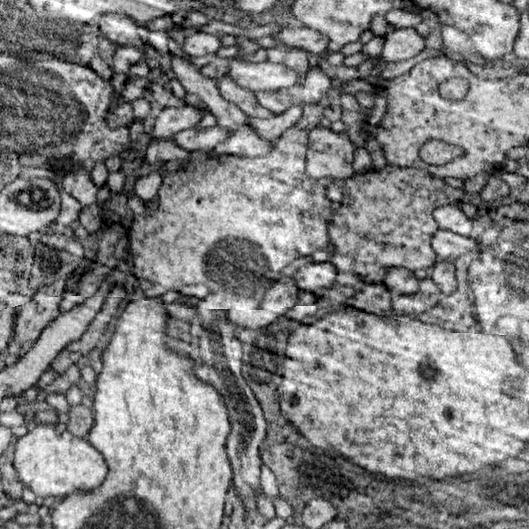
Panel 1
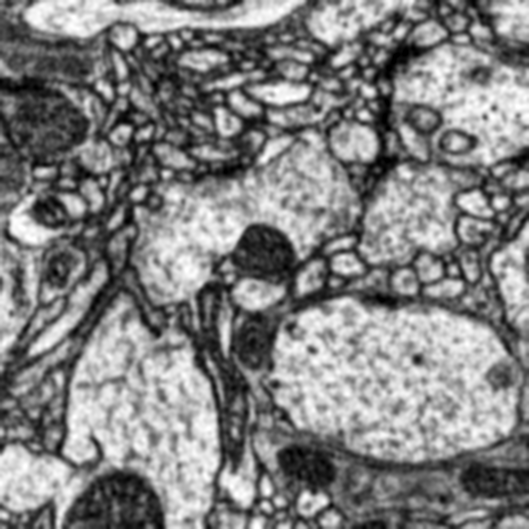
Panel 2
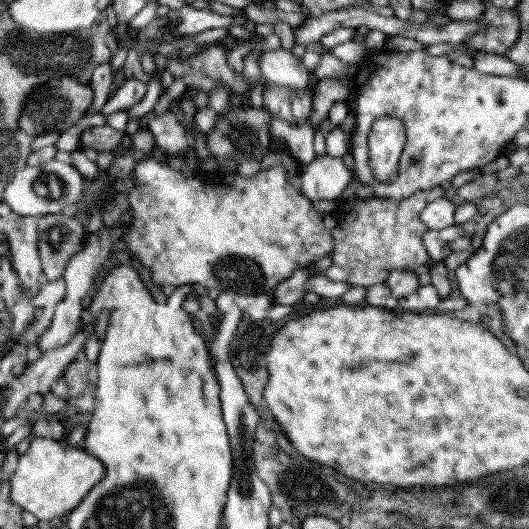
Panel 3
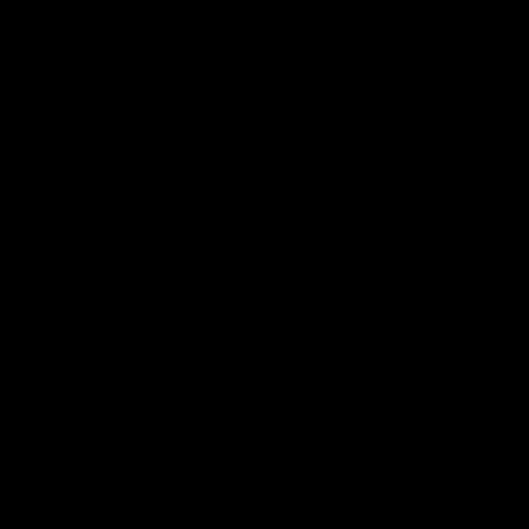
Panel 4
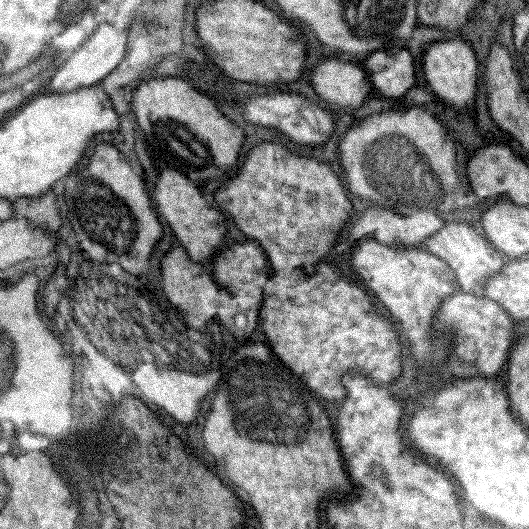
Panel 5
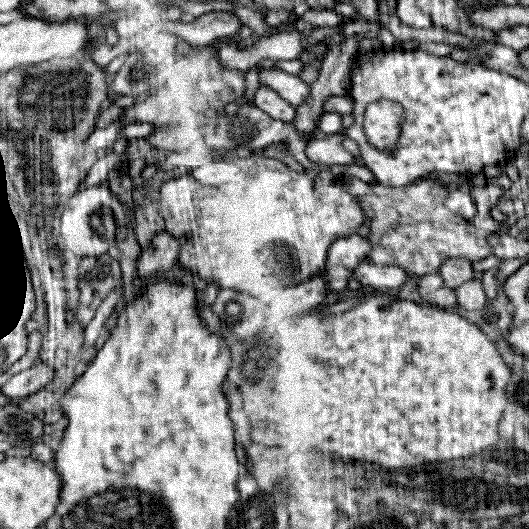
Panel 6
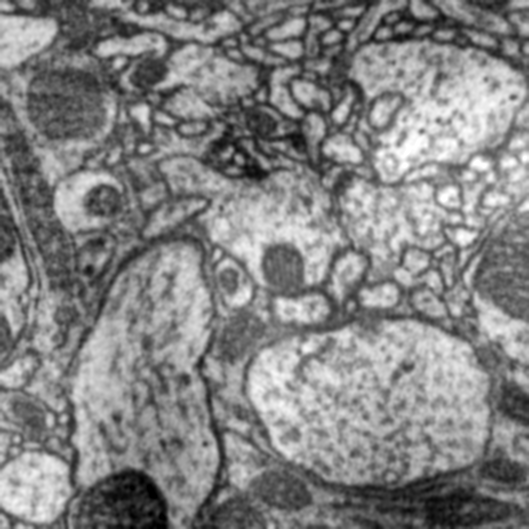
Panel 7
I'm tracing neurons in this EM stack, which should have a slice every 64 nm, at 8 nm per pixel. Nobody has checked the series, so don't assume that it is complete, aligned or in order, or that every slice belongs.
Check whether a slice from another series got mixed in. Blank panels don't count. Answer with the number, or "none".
5

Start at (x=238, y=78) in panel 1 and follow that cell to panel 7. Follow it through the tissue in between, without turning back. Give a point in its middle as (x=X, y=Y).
(x=309, y=95)

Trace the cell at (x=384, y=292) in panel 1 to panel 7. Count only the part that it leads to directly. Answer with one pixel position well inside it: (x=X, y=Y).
(x=425, y=302)

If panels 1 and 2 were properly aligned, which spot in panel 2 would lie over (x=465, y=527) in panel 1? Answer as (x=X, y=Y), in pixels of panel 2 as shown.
(x=459, y=513)

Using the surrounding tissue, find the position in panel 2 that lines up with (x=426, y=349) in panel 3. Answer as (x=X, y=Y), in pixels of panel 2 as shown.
(x=417, y=335)

